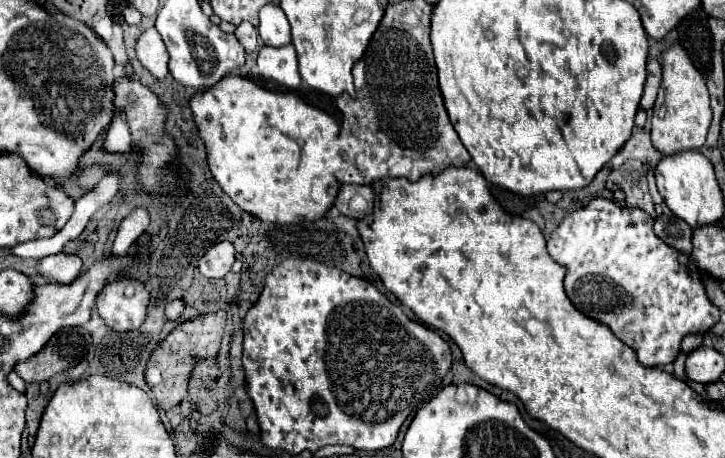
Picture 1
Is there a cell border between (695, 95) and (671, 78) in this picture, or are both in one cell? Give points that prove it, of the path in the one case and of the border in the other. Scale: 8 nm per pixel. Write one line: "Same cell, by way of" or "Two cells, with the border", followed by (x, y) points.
Same cell, by way of (684, 82)

